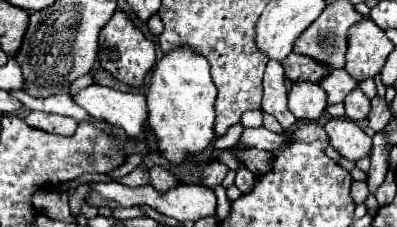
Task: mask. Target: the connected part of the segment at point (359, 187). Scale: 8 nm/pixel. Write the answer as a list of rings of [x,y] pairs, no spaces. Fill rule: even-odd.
[[[352,182],[352,200],[354,204],[362,204],[368,196],[368,186],[366,182]]]

